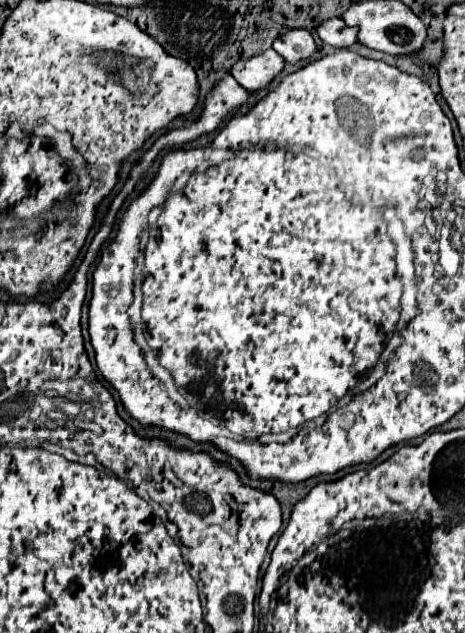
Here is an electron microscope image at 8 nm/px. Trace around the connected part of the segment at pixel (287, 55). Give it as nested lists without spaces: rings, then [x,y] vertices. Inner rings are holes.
[[[290,29],[274,39],[272,49],[288,63],[300,63],[316,53],[316,43],[306,29]]]

